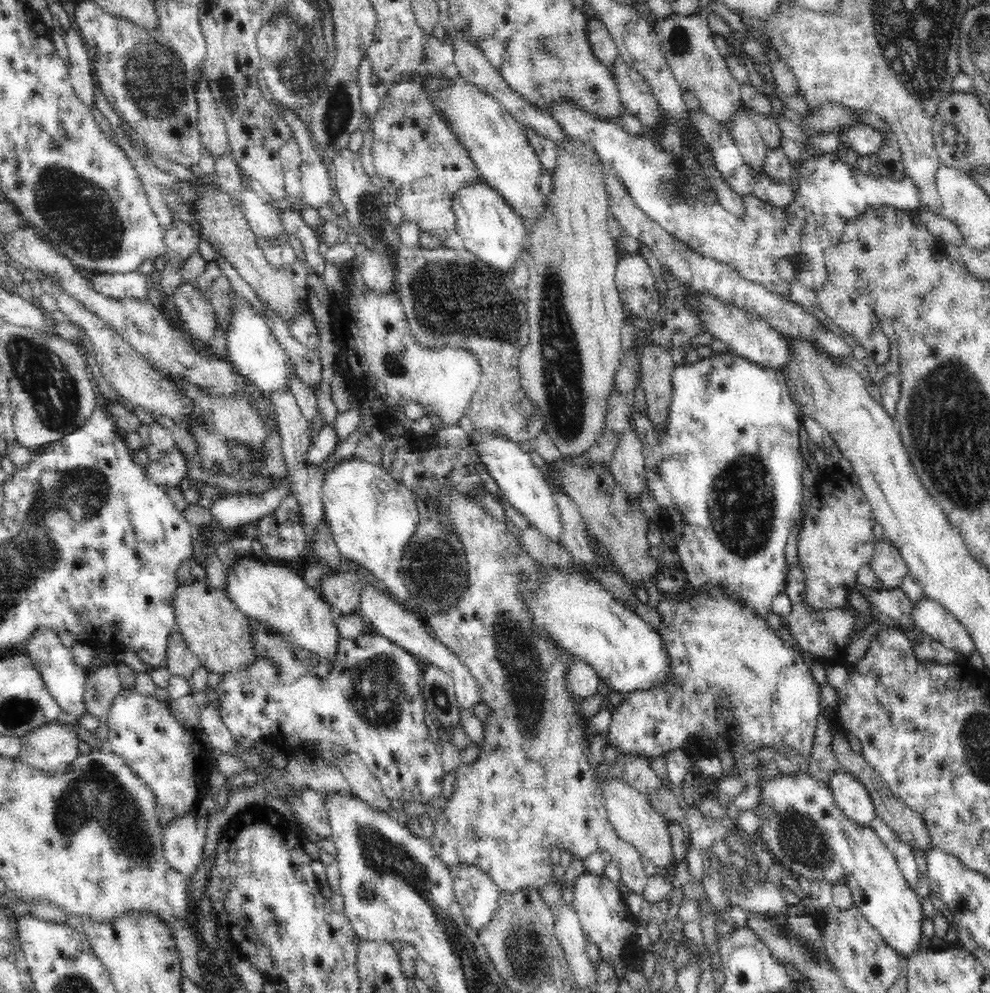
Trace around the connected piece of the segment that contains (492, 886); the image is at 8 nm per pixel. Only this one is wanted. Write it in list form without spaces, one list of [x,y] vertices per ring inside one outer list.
[[[459,865],[449,870],[453,893],[468,926],[481,932],[494,917],[499,906],[500,886],[477,867]]]

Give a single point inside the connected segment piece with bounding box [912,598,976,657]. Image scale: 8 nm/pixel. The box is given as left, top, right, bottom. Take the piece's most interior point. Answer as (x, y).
(938, 623)

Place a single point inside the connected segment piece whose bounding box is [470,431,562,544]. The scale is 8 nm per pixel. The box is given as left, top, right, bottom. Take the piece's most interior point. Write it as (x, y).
(522, 484)

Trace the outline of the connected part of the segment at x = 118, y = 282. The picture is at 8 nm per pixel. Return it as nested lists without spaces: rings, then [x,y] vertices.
[[[138,270],[126,274],[99,273],[88,277],[92,287],[106,296],[146,299],[149,297],[150,277]]]

